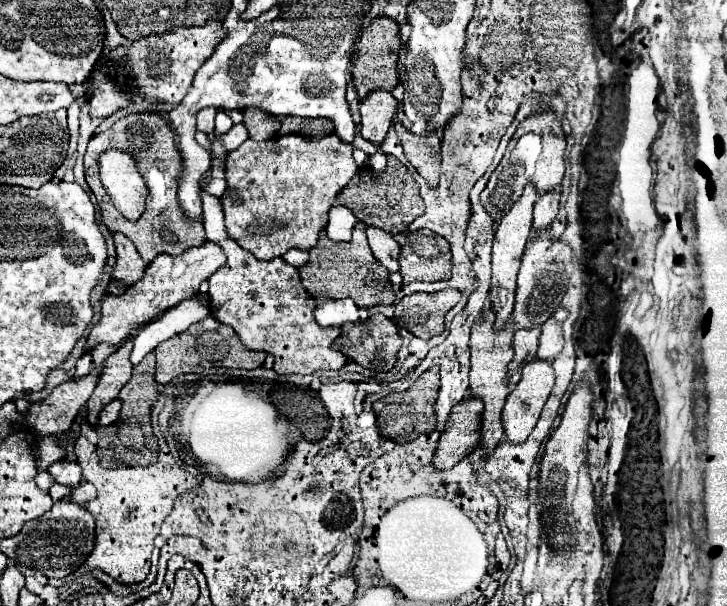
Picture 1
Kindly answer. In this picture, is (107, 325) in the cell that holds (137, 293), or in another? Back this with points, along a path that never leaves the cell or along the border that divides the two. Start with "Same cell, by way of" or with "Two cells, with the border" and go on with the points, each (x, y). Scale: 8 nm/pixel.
Same cell, by way of (125, 309)

